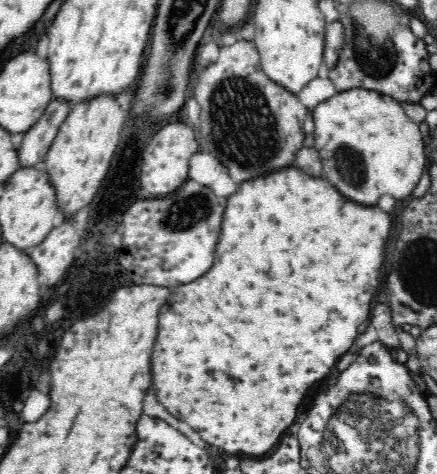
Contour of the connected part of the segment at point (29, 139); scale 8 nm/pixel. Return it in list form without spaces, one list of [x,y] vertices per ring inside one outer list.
[[[54,97],[47,104],[44,114],[30,126],[24,139],[22,139],[22,144],[20,144],[18,157],[20,157],[20,165],[22,167],[33,167],[36,162],[40,162],[47,156],[53,140],[56,139],[60,124],[63,120],[66,120],[71,108],[72,104],[63,98]]]

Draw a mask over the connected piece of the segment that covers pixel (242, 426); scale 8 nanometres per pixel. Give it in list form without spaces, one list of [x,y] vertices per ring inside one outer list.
[[[288,166],[262,178],[242,182],[238,190],[228,198],[212,270],[208,270],[204,278],[198,278],[186,286],[172,288],[168,310],[164,308],[160,312],[158,338],[152,352],[152,382],[154,382],[152,388],[156,392],[158,402],[164,404],[172,416],[190,424],[198,434],[204,434],[202,440],[226,452],[232,454],[242,452],[258,458],[268,450],[272,450],[280,442],[286,428],[294,424],[298,416],[298,408],[302,406],[310,388],[314,388],[330,374],[330,366],[336,364],[336,360],[344,352],[348,352],[352,348],[352,342],[358,338],[358,326],[370,318],[372,298],[380,286],[378,282],[380,268],[384,264],[384,252],[386,252],[386,242],[390,238],[390,230],[392,230],[392,216],[388,212],[382,212],[378,206],[362,206],[344,198],[328,180],[312,178],[304,174],[299,167]]]

